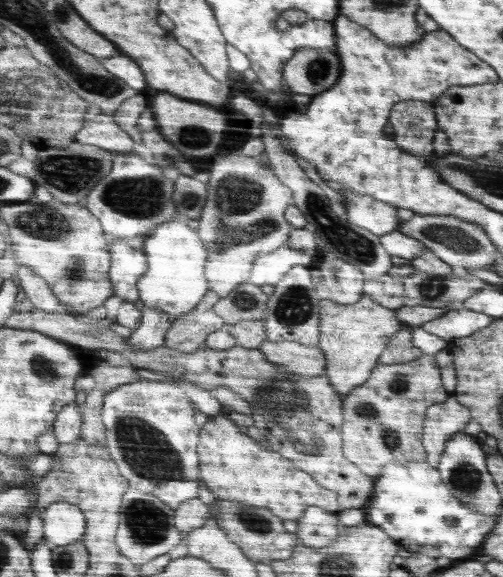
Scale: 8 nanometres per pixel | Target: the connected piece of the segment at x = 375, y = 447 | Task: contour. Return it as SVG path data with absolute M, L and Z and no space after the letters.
M424 355L415 361L397 365L378 364L371 376L357 389L344 395L345 400L345 458L360 466L365 474L376 478L381 468L390 462L423 462L427 451L422 445L427 410L447 401L449 393L441 382L441 371L435 355Z

